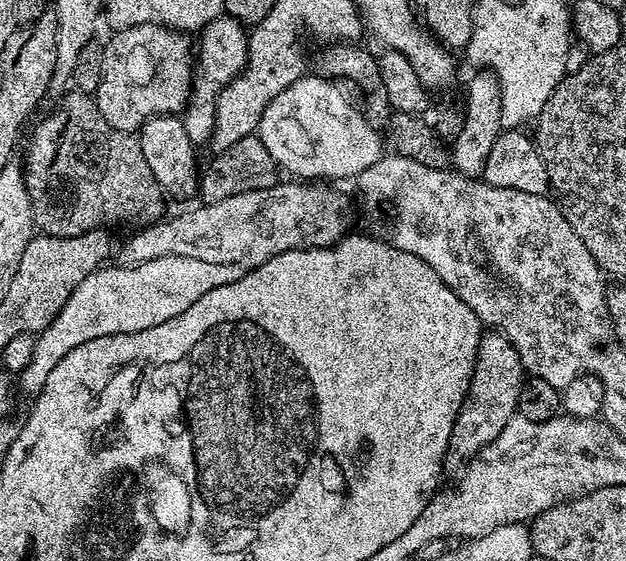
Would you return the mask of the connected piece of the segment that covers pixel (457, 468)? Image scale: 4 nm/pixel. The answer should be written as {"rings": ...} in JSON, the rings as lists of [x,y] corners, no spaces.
{"rings":[[[495,330],[482,334],[469,391],[455,417],[449,447],[445,451],[444,466],[448,470],[450,467],[454,473],[460,472],[487,445],[491,445],[491,441],[495,441],[499,433],[503,433],[507,421],[511,421],[511,417],[518,414],[519,393],[526,378],[527,372],[521,364],[521,354],[514,349],[508,337]]]}

